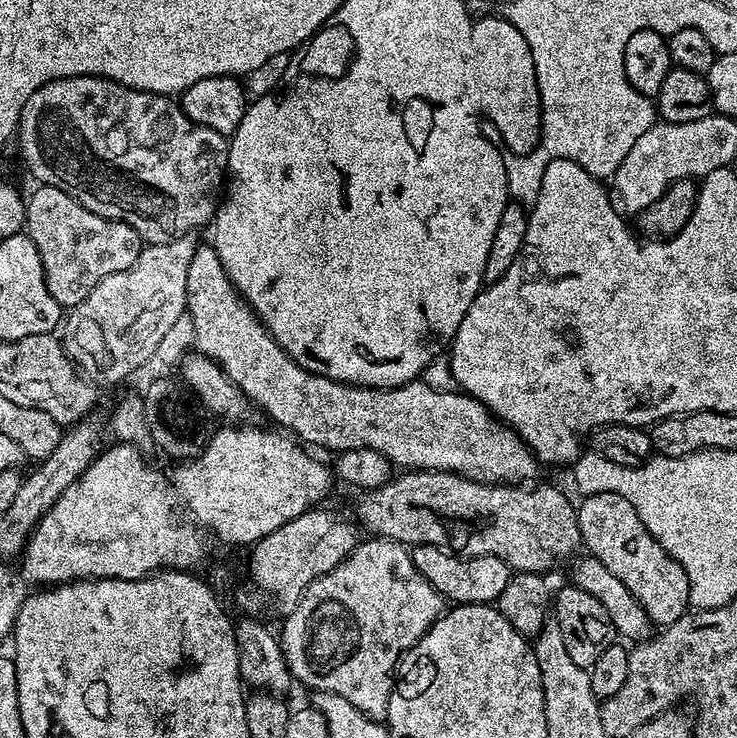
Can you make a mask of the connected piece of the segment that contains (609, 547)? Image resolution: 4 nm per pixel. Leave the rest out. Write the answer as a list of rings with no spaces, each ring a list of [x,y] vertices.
[[[599,492],[593,496],[585,496],[579,501],[576,509],[580,543],[587,555],[598,558],[614,578],[619,578],[622,586],[634,594],[652,619],[653,625],[673,624],[684,613],[689,611],[688,595],[690,582],[686,578],[686,570],[642,526],[642,518],[638,518],[638,510],[622,498],[622,494]]]

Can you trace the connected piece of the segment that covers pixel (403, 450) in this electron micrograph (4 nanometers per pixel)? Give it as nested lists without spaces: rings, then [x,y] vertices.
[[[211,246],[197,247],[194,258],[190,258],[190,271],[186,274],[186,302],[186,314],[194,322],[195,351],[209,356],[226,373],[230,382],[246,394],[248,401],[259,411],[261,408],[276,423],[273,425],[279,426],[297,441],[329,448],[332,454],[369,448],[404,470],[453,472],[483,484],[523,485],[537,479],[536,455],[524,445],[514,429],[501,424],[473,396],[459,390],[433,388],[420,378],[397,388],[363,388],[319,376],[298,366],[298,362],[282,350],[280,343],[269,334],[267,326],[237,292]]]

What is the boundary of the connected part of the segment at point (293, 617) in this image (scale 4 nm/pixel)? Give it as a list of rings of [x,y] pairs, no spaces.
[[[368,538],[365,544],[364,541],[357,543],[356,549],[342,562],[338,562],[338,566],[334,566],[334,570],[330,570],[314,582],[310,582],[310,586],[304,591],[302,598],[294,606],[294,610],[283,617],[284,629],[279,629],[278,632],[280,649],[284,652],[284,661],[288,667],[288,672],[297,685],[299,683],[305,684],[306,687],[312,688],[313,693],[329,692],[336,694],[338,698],[346,698],[346,702],[350,702],[350,706],[357,708],[363,716],[384,722],[388,718],[388,703],[390,702],[394,677],[397,675],[398,665],[404,653],[413,648],[428,633],[428,627],[442,615],[445,608],[444,597],[438,594],[438,590],[434,590],[434,586],[430,586],[430,582],[426,582],[426,578],[422,578],[422,574],[418,574],[418,568],[414,566],[412,561],[411,551],[405,545],[399,544],[396,540]]]

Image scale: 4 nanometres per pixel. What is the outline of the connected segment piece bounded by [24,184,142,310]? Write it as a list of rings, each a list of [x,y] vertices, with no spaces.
[[[41,184],[33,187],[32,193],[27,193],[24,209],[24,223],[26,234],[38,246],[38,256],[42,258],[42,270],[46,278],[46,290],[58,302],[61,309],[70,310],[106,278],[106,274],[118,274],[118,270],[126,270],[138,262],[138,254],[142,247],[140,235],[126,222],[108,220],[104,216],[86,210],[86,206],[79,204],[70,194],[58,190],[54,186]]]

